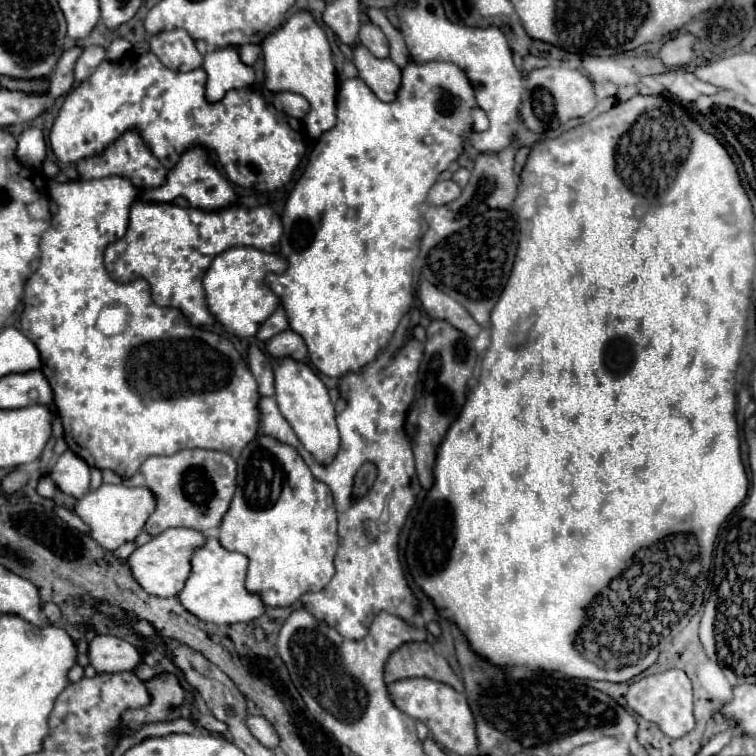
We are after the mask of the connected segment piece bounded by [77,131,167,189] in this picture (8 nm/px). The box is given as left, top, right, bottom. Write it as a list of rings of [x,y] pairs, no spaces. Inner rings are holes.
[[[127,131],[123,137],[119,137],[115,143],[111,143],[103,155],[79,159],[77,171],[79,171],[81,179],[101,179],[101,177],[109,177],[109,175],[131,177],[131,181],[141,189],[155,189],[155,187],[165,185],[165,181],[167,181],[167,169],[151,155],[147,145],[133,131]]]

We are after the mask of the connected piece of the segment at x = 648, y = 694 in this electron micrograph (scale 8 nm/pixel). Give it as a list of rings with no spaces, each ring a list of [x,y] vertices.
[[[667,669],[663,673],[647,675],[635,681],[627,693],[627,705],[637,711],[643,719],[655,723],[667,737],[679,739],[693,731],[695,717],[693,717],[693,685],[685,671],[681,669]]]

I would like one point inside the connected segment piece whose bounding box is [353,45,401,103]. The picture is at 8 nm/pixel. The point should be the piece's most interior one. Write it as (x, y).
(382, 75)

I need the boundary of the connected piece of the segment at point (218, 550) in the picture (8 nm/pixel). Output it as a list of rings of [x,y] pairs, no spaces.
[[[207,535],[205,545],[193,551],[191,573],[177,597],[189,613],[193,613],[197,619],[205,623],[223,625],[253,621],[263,613],[263,603],[257,595],[247,593],[245,575],[247,575],[247,557],[241,553],[225,551],[215,535]]]

